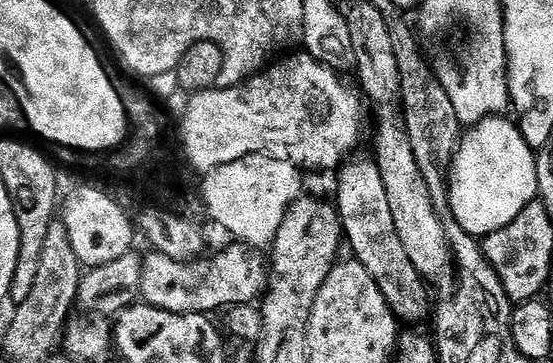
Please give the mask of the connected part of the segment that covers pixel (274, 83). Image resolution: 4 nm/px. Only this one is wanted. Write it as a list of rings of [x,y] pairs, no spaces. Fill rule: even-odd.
[[[293,55],[267,66],[261,73],[239,86],[222,85],[215,90],[199,91],[189,96],[190,104],[182,119],[181,150],[195,172],[209,173],[216,170],[218,165],[240,161],[249,155],[271,155],[280,161],[288,161],[293,167],[306,173],[334,173],[357,152],[354,150],[362,139],[363,96],[357,90],[354,92],[342,80],[345,78],[339,72],[316,61],[311,55]]]

